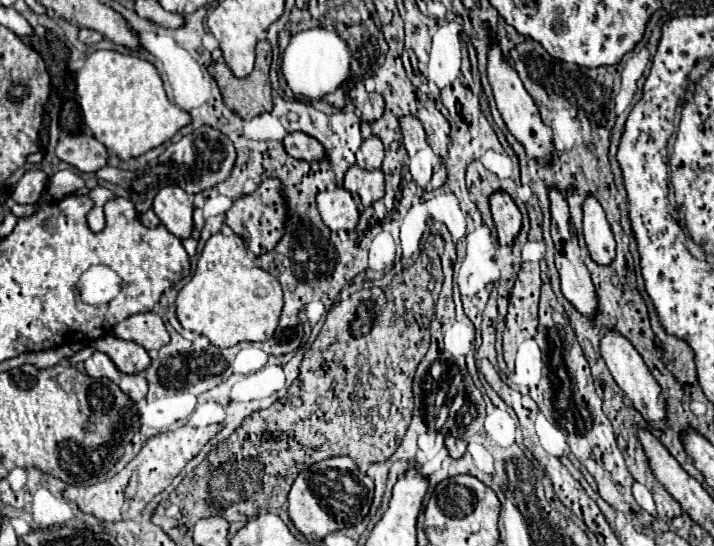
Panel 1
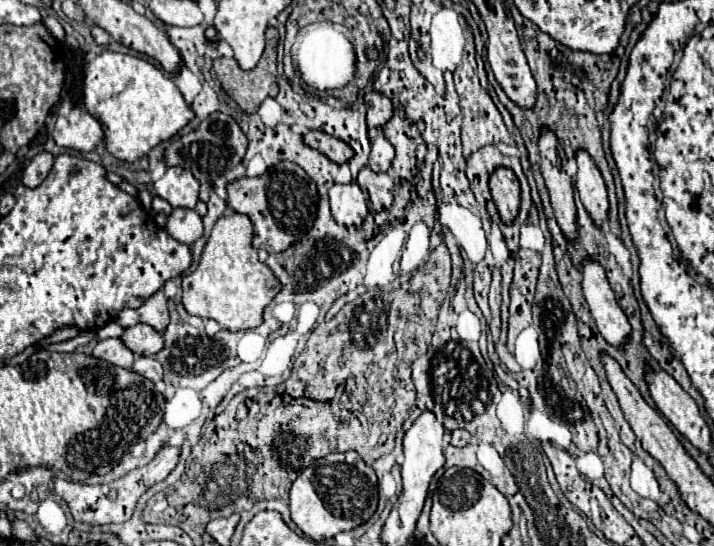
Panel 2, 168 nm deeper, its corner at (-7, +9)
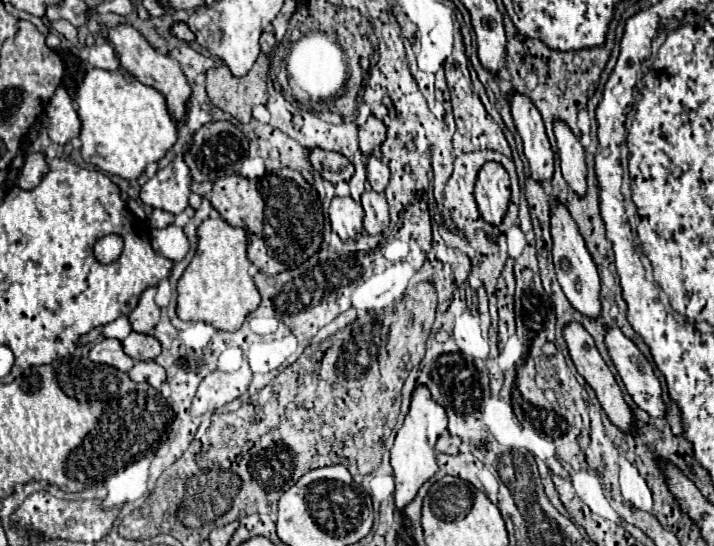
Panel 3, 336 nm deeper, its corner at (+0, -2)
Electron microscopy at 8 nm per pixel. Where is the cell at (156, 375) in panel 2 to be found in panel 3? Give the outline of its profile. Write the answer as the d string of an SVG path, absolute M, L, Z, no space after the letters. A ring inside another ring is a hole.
M154 360L150 362L136 362L134 368L128 372L134 382L148 382L154 388L160 388L166 380L166 372L162 366L158 366Z

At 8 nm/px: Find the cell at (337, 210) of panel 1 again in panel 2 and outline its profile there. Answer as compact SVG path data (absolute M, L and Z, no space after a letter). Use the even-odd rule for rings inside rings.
M355 181L329 189L331 213L339 225L359 225L369 213L369 195Z

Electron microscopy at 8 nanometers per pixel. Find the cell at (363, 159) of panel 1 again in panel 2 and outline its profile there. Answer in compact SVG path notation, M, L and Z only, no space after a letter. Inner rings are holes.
M379 135L373 143L371 143L371 155L369 155L369 167L373 171L383 171L387 173L391 163L393 163L393 157L395 157L395 149L393 145L383 137Z

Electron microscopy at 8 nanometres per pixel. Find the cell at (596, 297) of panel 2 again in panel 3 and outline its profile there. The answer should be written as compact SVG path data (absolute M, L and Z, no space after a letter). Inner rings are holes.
M556 206L552 212L552 258L554 258L554 268L558 282L570 300L570 304L586 318L598 318L602 312L600 304L600 276L596 270L596 264L586 250L586 244L578 232L576 222L570 218L568 210L564 206Z

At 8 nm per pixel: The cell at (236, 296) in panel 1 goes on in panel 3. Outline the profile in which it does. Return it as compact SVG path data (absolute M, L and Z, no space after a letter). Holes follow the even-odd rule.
M222 218L204 220L198 228L196 256L188 264L184 276L178 280L178 318L192 322L202 320L224 332L238 330L246 316L260 304L260 292L248 274L248 266L246 232L230 226Z

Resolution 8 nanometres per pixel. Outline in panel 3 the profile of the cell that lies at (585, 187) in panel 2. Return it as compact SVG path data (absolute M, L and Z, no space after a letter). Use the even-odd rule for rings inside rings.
M554 122L554 136L558 142L560 154L560 168L562 176L572 192L580 198L586 196L586 162L584 162L584 148L580 140L570 132L564 122Z

